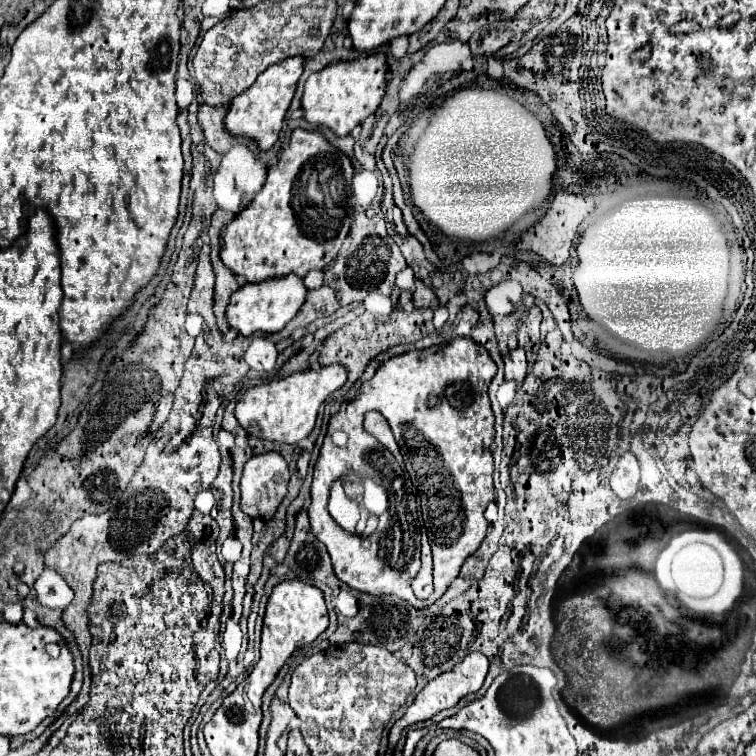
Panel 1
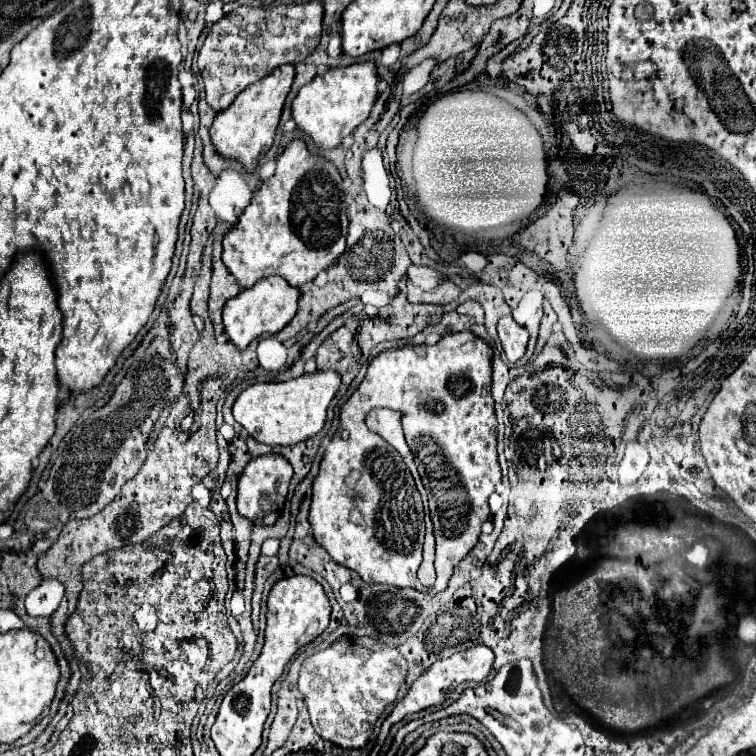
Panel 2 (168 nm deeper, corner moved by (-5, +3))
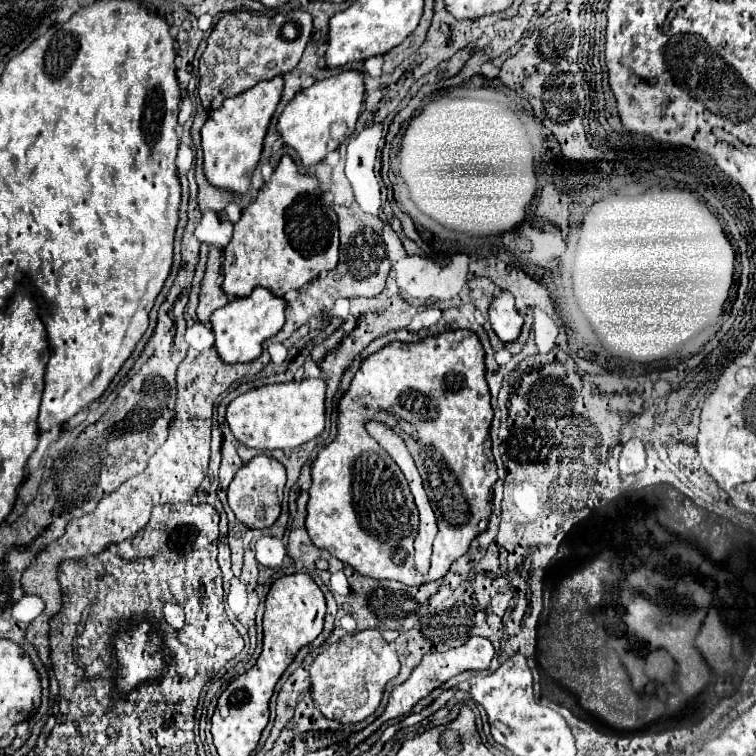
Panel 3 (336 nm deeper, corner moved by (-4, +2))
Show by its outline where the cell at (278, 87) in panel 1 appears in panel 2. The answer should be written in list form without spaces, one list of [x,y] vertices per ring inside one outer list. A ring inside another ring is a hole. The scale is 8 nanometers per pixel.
[[[278,67],[278,71],[272,71],[266,79],[246,87],[242,95],[238,95],[238,99],[234,99],[234,103],[226,111],[220,111],[210,127],[210,139],[216,153],[224,159],[240,163],[248,173],[252,173],[258,167],[258,159],[272,147],[284,99],[290,91],[292,81],[294,67]]]

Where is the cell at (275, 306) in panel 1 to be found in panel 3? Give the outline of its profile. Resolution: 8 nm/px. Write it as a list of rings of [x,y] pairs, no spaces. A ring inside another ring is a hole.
[[[259,286],[249,296],[233,298],[227,306],[215,310],[213,318],[211,318],[211,324],[213,324],[215,348],[217,348],[219,356],[227,364],[255,360],[261,354],[263,340],[275,336],[283,328],[283,324],[285,324],[285,308],[287,308],[287,302],[283,298],[275,296],[267,288]]]

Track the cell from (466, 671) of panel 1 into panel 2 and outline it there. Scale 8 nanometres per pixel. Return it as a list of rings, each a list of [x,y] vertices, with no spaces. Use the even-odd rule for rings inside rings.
[[[476,645],[476,647],[470,647],[468,651],[462,651],[462,653],[454,653],[452,657],[448,659],[442,659],[442,661],[436,661],[428,671],[424,671],[414,683],[412,687],[408,689],[408,693],[404,695],[402,701],[396,703],[394,711],[382,721],[382,731],[380,731],[380,737],[384,739],[390,731],[390,727],[398,721],[402,721],[406,715],[410,713],[418,713],[418,711],[424,711],[428,707],[434,707],[434,705],[442,705],[450,693],[464,681],[484,681],[492,669],[492,663],[494,663],[494,651],[486,645]]]

